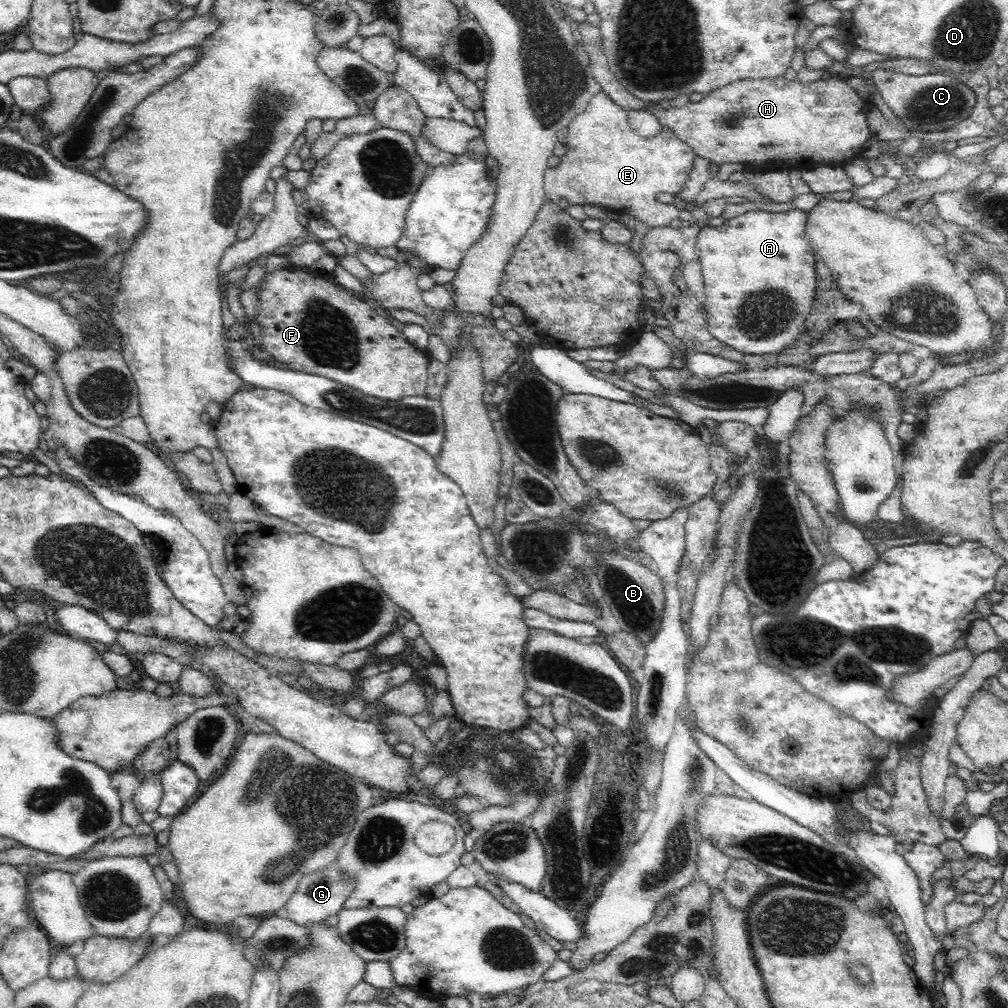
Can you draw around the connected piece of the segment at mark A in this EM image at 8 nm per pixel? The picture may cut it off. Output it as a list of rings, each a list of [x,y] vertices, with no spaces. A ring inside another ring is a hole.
[[[796,208],[792,211],[774,213],[756,209],[755,211],[742,212],[739,216],[732,218],[725,216],[725,221],[721,226],[703,227],[697,235],[696,253],[699,255],[702,274],[702,292],[704,292],[703,316],[707,322],[707,329],[711,335],[720,342],[728,344],[740,352],[748,353],[769,353],[779,351],[784,345],[793,341],[800,335],[804,321],[808,318],[811,308],[814,305],[814,296],[816,294],[816,270],[815,256],[812,245],[808,241],[806,228],[808,226],[808,213]]]

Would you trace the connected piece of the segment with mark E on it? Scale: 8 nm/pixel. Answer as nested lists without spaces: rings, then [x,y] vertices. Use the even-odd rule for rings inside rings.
[[[602,90],[567,127],[566,153],[556,168],[548,168],[543,174],[546,197],[556,202],[565,197],[569,204],[584,205],[590,211],[600,207],[627,209],[649,228],[668,225],[679,218],[679,210],[673,204],[655,204],[653,198],[657,194],[678,196],[684,190],[697,155],[689,144],[661,128],[649,137],[636,134],[627,121],[627,110],[614,105]]]

